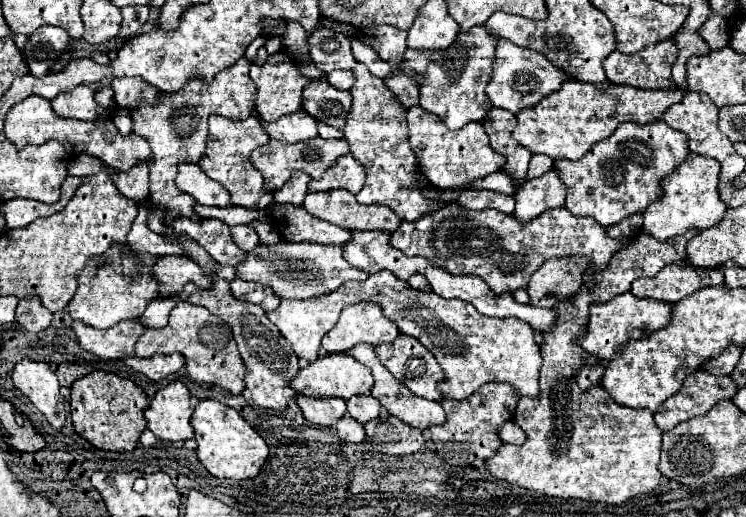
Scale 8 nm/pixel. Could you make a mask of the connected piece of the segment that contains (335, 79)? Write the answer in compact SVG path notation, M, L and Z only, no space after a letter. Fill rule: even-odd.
M337 70L337 72L329 72L325 76L325 80L329 84L333 84L335 88L343 88L343 90L351 90L351 86L355 84L355 76L351 70Z

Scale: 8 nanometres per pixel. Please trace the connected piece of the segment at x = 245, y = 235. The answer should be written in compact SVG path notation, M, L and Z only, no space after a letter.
M251 224L235 226L231 232L233 232L233 240L235 240L235 244L237 244L239 248L243 248L245 252L249 252L249 250L253 250L257 244L261 244L261 240L259 240L257 232L251 228Z

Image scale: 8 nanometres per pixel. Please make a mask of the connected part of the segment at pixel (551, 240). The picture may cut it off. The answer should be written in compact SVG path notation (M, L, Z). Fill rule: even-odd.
M457 202L447 204L441 208L441 212L433 212L423 216L419 222L401 222L401 226L391 234L391 246L405 252L407 256L423 256L433 266L445 268L451 274L477 274L485 284L491 288L495 296L511 294L517 288L527 288L529 278L533 272L551 258L571 258L571 256L583 256L591 264L583 272L583 286L593 288L593 276L607 268L611 256L619 250L631 244L633 238L609 238L605 228L597 224L597 220L591 220L589 216L573 216L567 208L551 208L545 210L541 216L533 218L531 222L521 222L513 214L501 214L497 210L465 210Z

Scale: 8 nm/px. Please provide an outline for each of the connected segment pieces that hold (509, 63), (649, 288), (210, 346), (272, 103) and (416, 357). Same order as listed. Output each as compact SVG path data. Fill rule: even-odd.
M499 40L497 44L497 60L493 66L493 80L489 80L489 88L485 88L489 100L497 108L505 108L517 114L523 108L539 104L551 92L557 92L565 80L573 76L555 66L547 56L541 56L535 50L519 48L509 40Z
M685 262L665 266L653 278L637 278L631 286L631 292L641 298L655 298L665 302L679 302L685 296L697 292L705 286L723 286L721 272L711 272L707 276L697 276L691 266Z
M181 300L171 310L167 326L145 328L145 332L139 336L139 340L135 344L135 352L141 358L143 356L153 356L155 352L173 354L175 350L185 356L187 372L195 382L215 384L215 386L221 386L221 388L229 390L231 394L241 394L243 392L243 388L245 388L243 380L247 376L247 368L245 368L245 364L239 356L237 344L233 340L233 332L223 320L219 320L207 308Z
M279 50L275 54L271 54L265 64L255 64L251 62L251 80L253 84L257 86L257 94L255 94L255 108L259 112L259 118L263 118L265 122L273 122L277 120L279 116L285 116L285 114L293 114L297 110L301 110L303 106L303 88L307 84L311 84L313 80L303 76L297 62L285 52L285 50Z
M399 334L395 342L391 344L379 344L375 346L375 354L381 360L381 364L401 382L405 384L413 394L421 396L421 398L431 398L431 400L439 400L441 402L441 394L437 392L437 382L443 378L443 372L435 360L435 356L413 336L407 334Z

